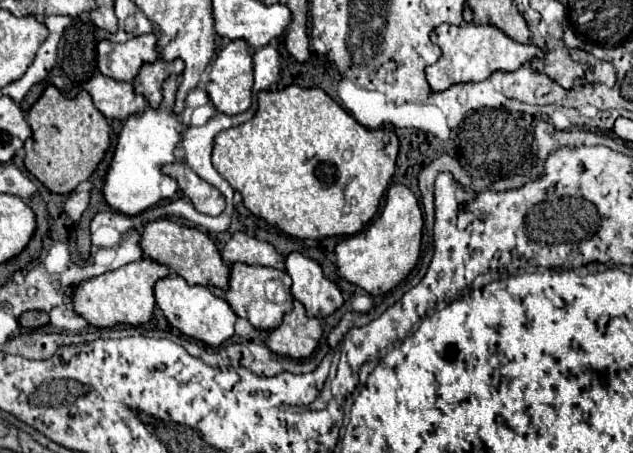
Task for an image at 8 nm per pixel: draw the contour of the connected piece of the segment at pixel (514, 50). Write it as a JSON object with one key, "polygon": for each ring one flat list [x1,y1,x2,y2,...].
{"polygon":[[440,25,430,35,434,43,440,45,442,57,426,67,426,79,432,87,432,91,444,91,454,83,468,83,468,81,484,81,494,71,516,71,526,61,532,61,534,57,542,57,542,49,536,45,524,45,514,39,510,39,504,31,500,31,494,25]]}

